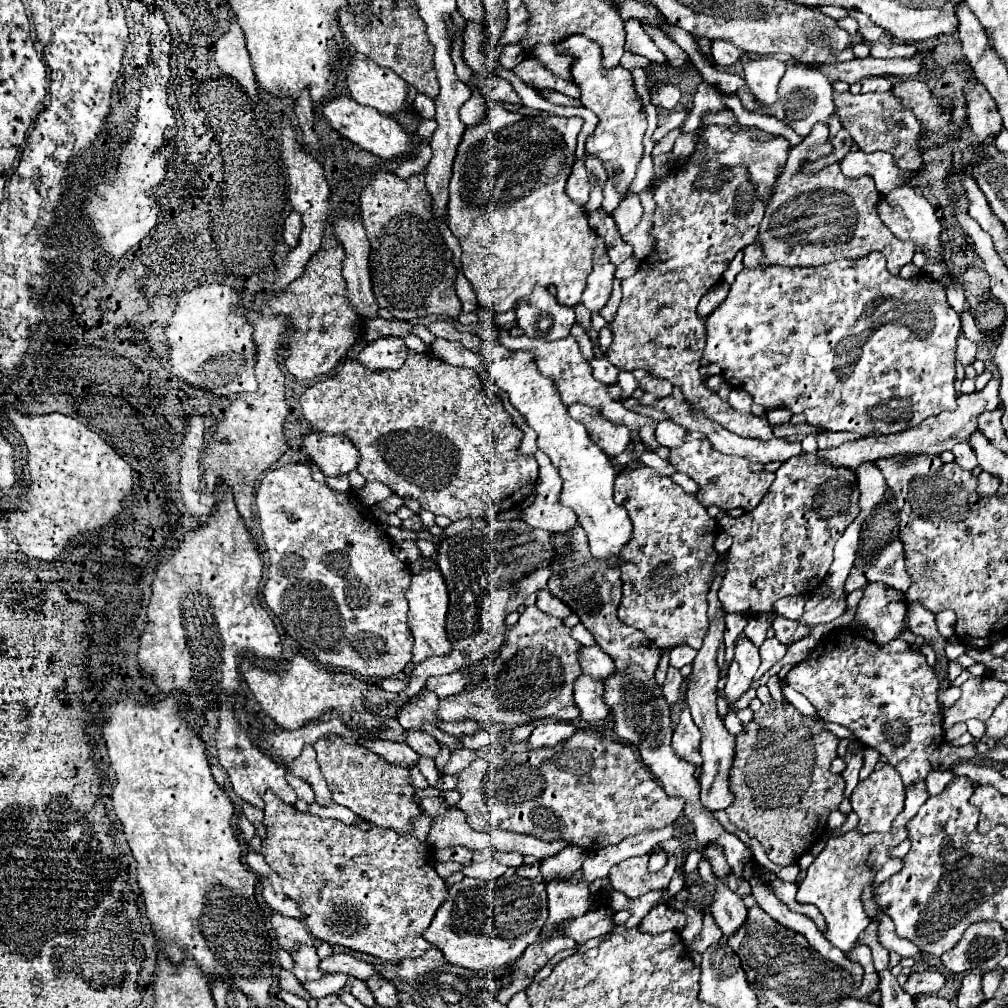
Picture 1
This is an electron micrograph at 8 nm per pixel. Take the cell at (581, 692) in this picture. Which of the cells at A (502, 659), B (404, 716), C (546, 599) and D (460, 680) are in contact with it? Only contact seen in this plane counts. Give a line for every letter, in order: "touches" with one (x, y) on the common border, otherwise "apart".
A: touches (573, 698)
B: apart
C: apart
D: apart

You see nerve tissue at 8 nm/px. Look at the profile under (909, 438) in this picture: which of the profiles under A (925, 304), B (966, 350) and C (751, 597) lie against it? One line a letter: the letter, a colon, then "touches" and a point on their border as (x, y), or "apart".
A: touches (917, 424)
B: apart
C: touches (840, 465)

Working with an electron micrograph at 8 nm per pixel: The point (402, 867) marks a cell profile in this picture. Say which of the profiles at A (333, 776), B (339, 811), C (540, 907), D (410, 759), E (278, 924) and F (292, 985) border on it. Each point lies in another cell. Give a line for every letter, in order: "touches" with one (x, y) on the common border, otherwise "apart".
A: touches (391, 827)
B: touches (332, 818)
C: touches (433, 918)
D: apart
E: touches (308, 931)
F: apart

